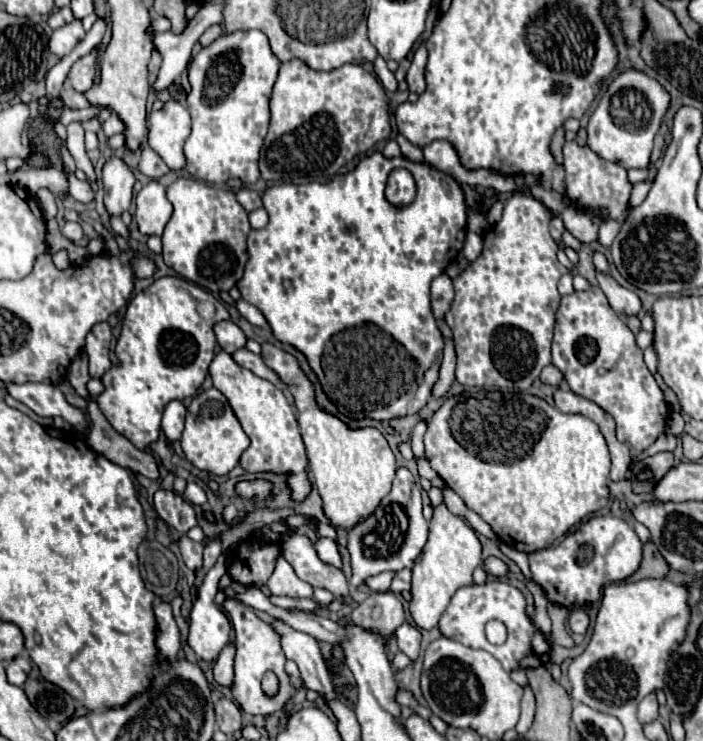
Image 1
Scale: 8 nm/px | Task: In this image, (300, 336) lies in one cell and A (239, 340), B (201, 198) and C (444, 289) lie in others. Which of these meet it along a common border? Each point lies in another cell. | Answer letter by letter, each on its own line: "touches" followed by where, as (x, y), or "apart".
A: apart
B: touches (247, 258)
C: touches (430, 294)

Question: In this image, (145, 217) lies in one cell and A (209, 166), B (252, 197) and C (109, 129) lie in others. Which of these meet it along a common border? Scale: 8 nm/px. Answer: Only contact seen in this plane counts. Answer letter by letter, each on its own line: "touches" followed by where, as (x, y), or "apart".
A: apart
B: apart
C: apart

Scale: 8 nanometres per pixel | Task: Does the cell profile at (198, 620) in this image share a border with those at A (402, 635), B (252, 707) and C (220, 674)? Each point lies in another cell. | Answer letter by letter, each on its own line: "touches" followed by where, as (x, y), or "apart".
A: apart
B: touches (227, 616)
C: touches (219, 652)

